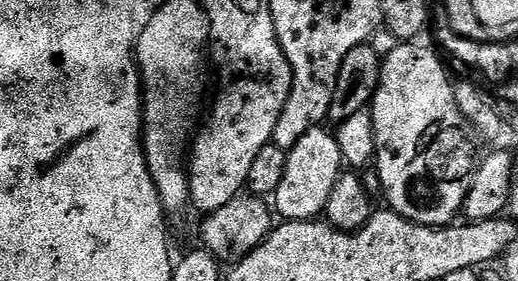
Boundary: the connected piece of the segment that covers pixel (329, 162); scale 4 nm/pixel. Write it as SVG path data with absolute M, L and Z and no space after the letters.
M323 127L311 129L305 135L301 135L301 139L297 139L292 149L286 150L284 175L280 186L273 194L274 212L278 216L280 213L283 221L313 221L326 210L333 183L339 178L345 164L338 149L336 134L331 131L326 133L325 130Z

